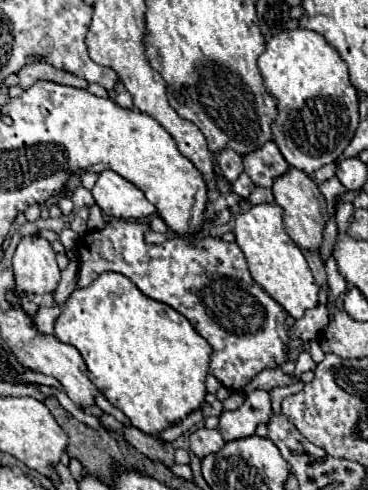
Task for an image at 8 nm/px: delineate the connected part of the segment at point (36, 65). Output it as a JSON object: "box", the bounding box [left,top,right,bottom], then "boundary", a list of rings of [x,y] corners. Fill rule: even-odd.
{"box":[19,62,87,88],"boundary":[[[33,62],[27,64],[25,68],[19,70],[19,86],[21,88],[29,88],[33,82],[37,80],[49,80],[55,84],[63,84],[63,86],[75,86],[75,88],[87,88],[87,82],[79,76],[73,76],[65,70],[57,70],[47,62]]]}

